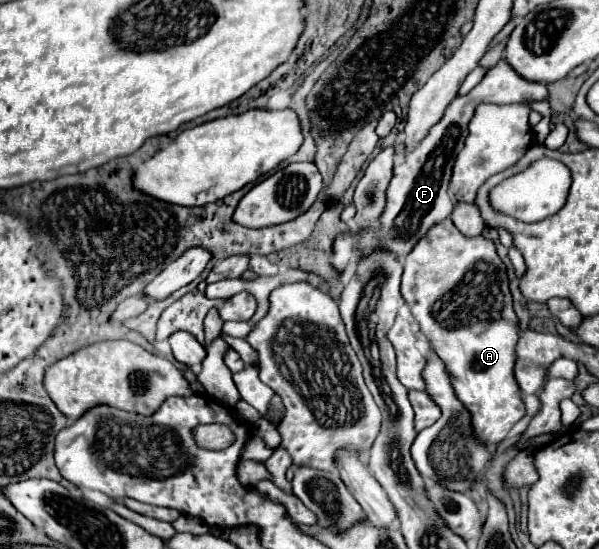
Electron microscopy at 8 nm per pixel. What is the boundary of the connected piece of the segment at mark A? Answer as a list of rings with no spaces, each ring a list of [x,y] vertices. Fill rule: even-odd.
[[[451,219],[437,223],[425,239],[421,239],[415,249],[405,257],[405,271],[401,281],[401,295],[411,307],[413,317],[419,321],[423,335],[431,341],[437,355],[445,361],[459,401],[469,409],[473,417],[473,429],[477,439],[483,443],[501,443],[511,427],[525,415],[525,405],[521,401],[519,385],[513,375],[515,367],[515,345],[519,339],[519,319],[513,311],[513,301],[507,283],[507,271],[497,257],[495,243],[479,237],[465,237]]]

